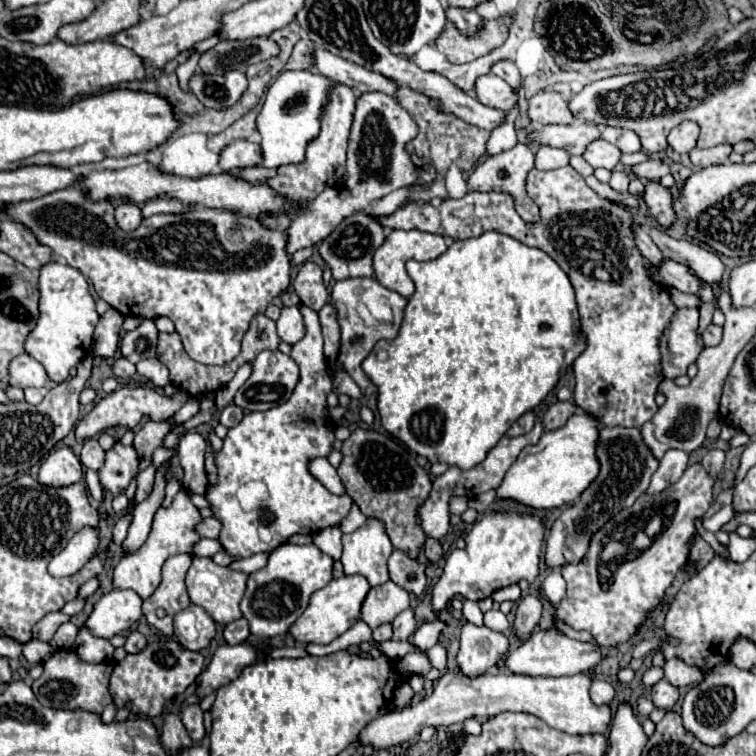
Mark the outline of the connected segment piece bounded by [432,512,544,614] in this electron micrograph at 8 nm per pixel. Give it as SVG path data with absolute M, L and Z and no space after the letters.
M508 512L486 514L474 522L466 536L464 550L452 550L446 558L444 572L432 588L432 610L440 614L454 594L466 600L490 598L496 590L516 584L518 580L534 582L538 576L540 550L544 540L544 526L534 516L518 516Z

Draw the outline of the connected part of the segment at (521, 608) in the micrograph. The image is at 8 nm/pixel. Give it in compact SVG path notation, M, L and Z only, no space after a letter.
M532 594L524 596L516 608L516 622L514 622L516 636L526 640L528 634L538 624L540 614L542 614L542 602L538 600L538 596L532 596Z

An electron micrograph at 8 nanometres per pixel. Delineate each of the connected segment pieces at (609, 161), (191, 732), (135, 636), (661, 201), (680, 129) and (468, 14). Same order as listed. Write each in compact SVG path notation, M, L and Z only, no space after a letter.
M598 138L592 144L588 144L588 148L584 150L582 158L592 166L592 168L606 168L612 170L618 160L620 160L620 150L612 144L608 144L606 140Z
M192 704L192 706L184 708L184 710L182 710L182 714L180 714L182 724L184 724L184 728L186 728L188 736L190 736L194 742L198 742L198 740L202 740L202 738L204 738L204 724L202 724L202 716L204 716L204 712L200 710L200 706L198 706L198 704Z
M130 632L128 636L126 636L126 644L124 644L124 650L126 652L132 652L132 654L136 654L136 652L142 652L146 648L146 638L140 634L140 632Z
M650 182L644 192L644 202L650 210L650 216L660 224L660 226L670 226L676 218L672 210L672 196L670 192L660 184L660 182Z
M682 122L680 126L676 126L670 136L668 136L668 144L674 152L678 154L688 154L694 146L696 146L696 138L698 138L700 126L696 122Z
M448 6L446 8L446 16L448 16L448 20L452 20L456 24L458 32L468 36L468 38L476 36L482 30L482 26L484 26L482 18L474 10L464 10L464 8Z

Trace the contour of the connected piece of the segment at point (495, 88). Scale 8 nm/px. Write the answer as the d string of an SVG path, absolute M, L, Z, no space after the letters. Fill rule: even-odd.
M484 74L476 80L476 94L482 104L498 110L508 110L518 102L512 88L494 74Z

